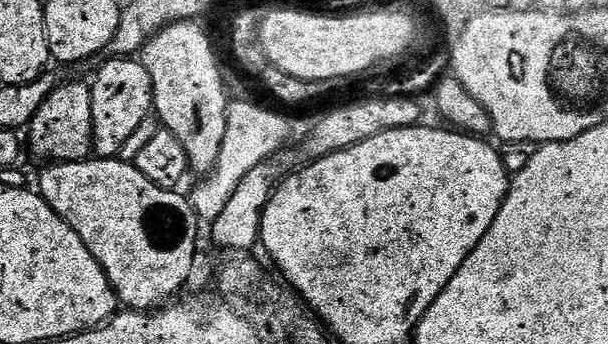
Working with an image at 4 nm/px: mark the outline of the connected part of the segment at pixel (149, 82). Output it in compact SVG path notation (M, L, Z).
M109 58L106 59L106 64L102 66L97 72L97 81L92 81L91 91L93 93L93 135L91 137L92 147L97 147L96 155L101 158L113 158L118 155L123 146L123 142L127 142L127 138L131 138L131 134L138 129L139 124L143 122L154 111L155 101L153 98L153 79L149 73L149 69L145 67L144 63L137 58Z

